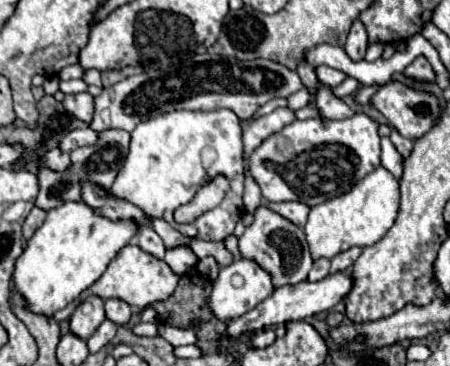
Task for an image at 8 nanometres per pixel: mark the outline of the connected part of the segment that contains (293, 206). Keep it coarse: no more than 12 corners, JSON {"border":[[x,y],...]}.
{"border":[[299,201],[267,203],[269,209],[305,227],[309,207]]}

